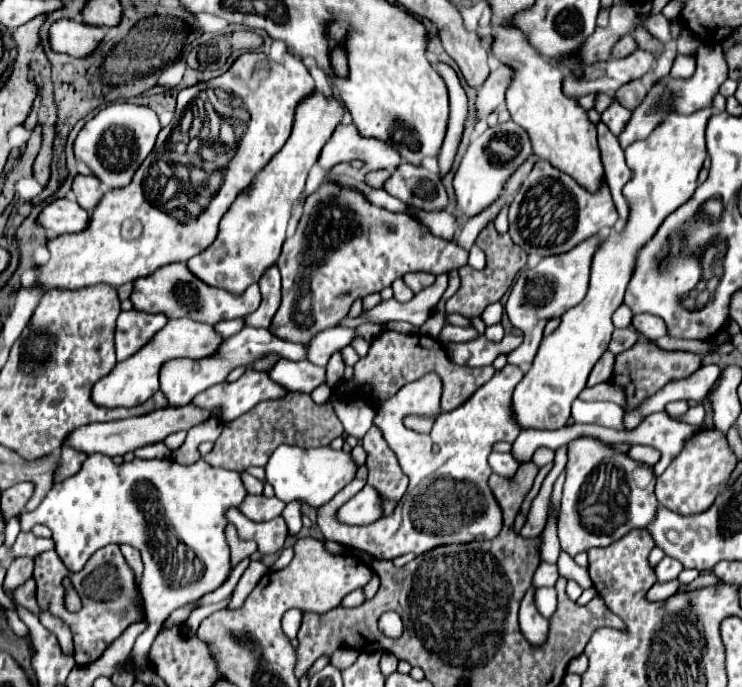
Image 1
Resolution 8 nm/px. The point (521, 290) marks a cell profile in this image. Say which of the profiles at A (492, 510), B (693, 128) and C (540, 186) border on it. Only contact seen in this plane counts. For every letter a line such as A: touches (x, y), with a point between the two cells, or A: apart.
A: touches (517, 365)
B: touches (588, 279)
C: touches (570, 248)

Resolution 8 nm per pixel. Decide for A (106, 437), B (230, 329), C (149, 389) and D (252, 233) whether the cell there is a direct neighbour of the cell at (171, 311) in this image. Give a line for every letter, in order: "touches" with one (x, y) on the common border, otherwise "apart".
A: apart
B: touches (227, 319)
C: touches (192, 320)
D: touches (216, 286)

